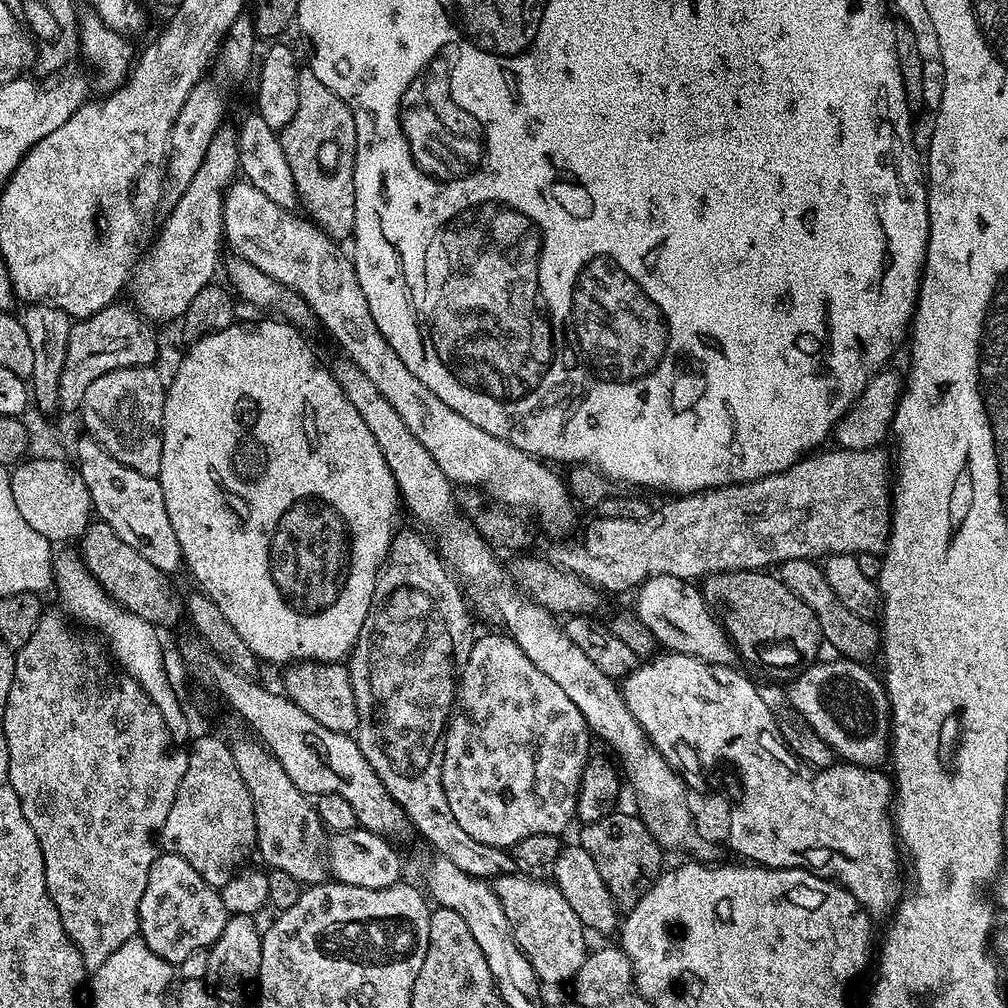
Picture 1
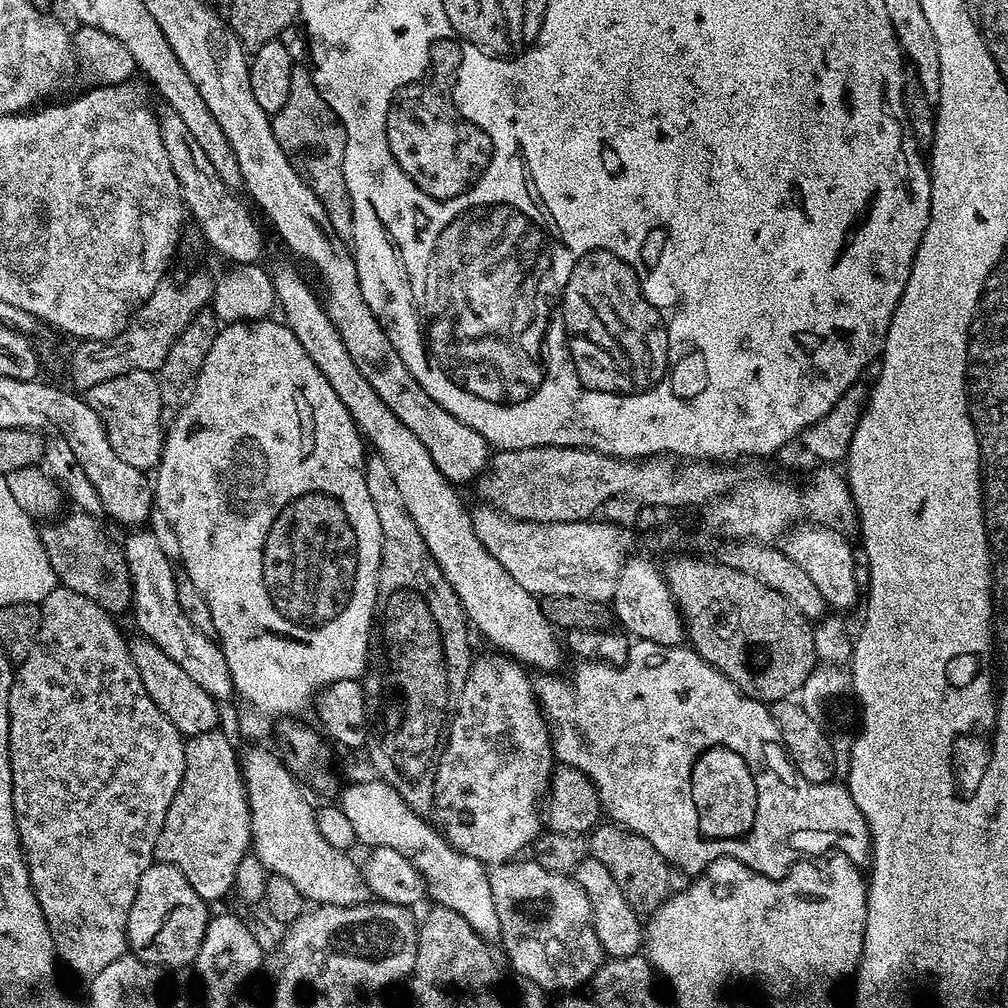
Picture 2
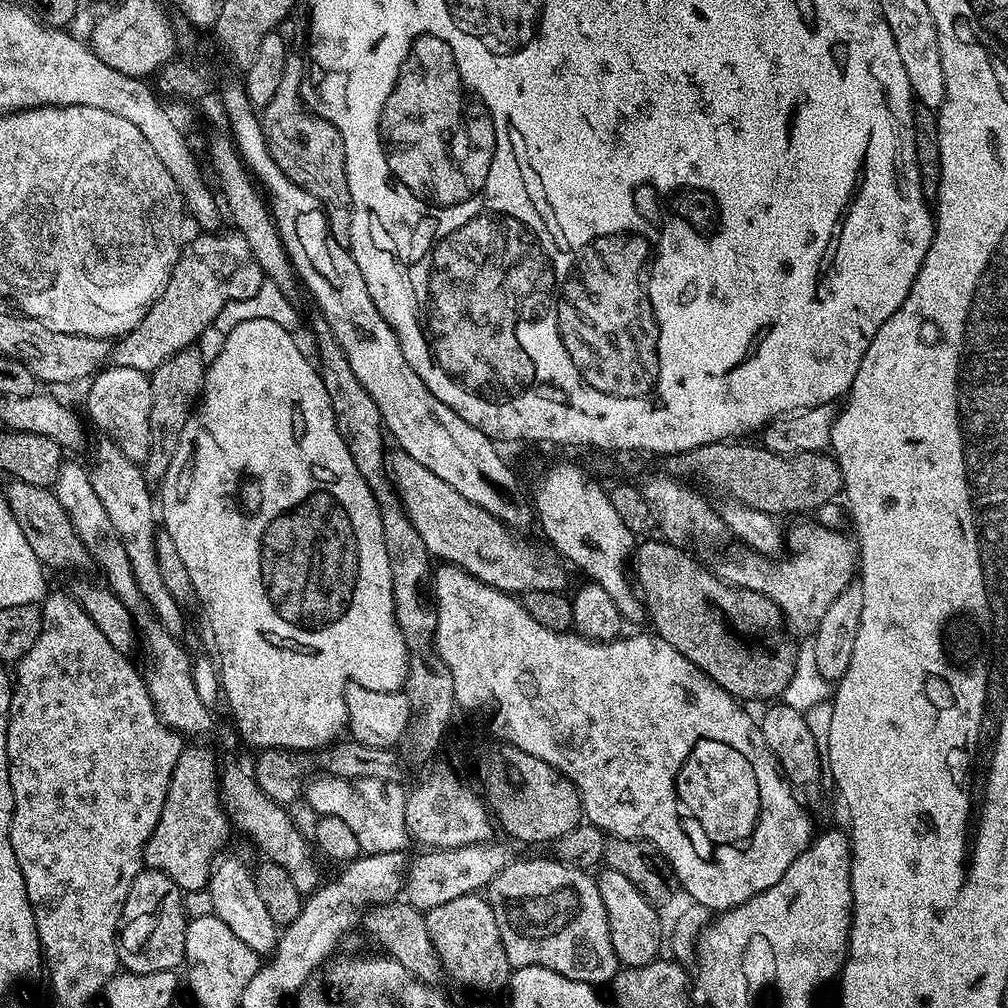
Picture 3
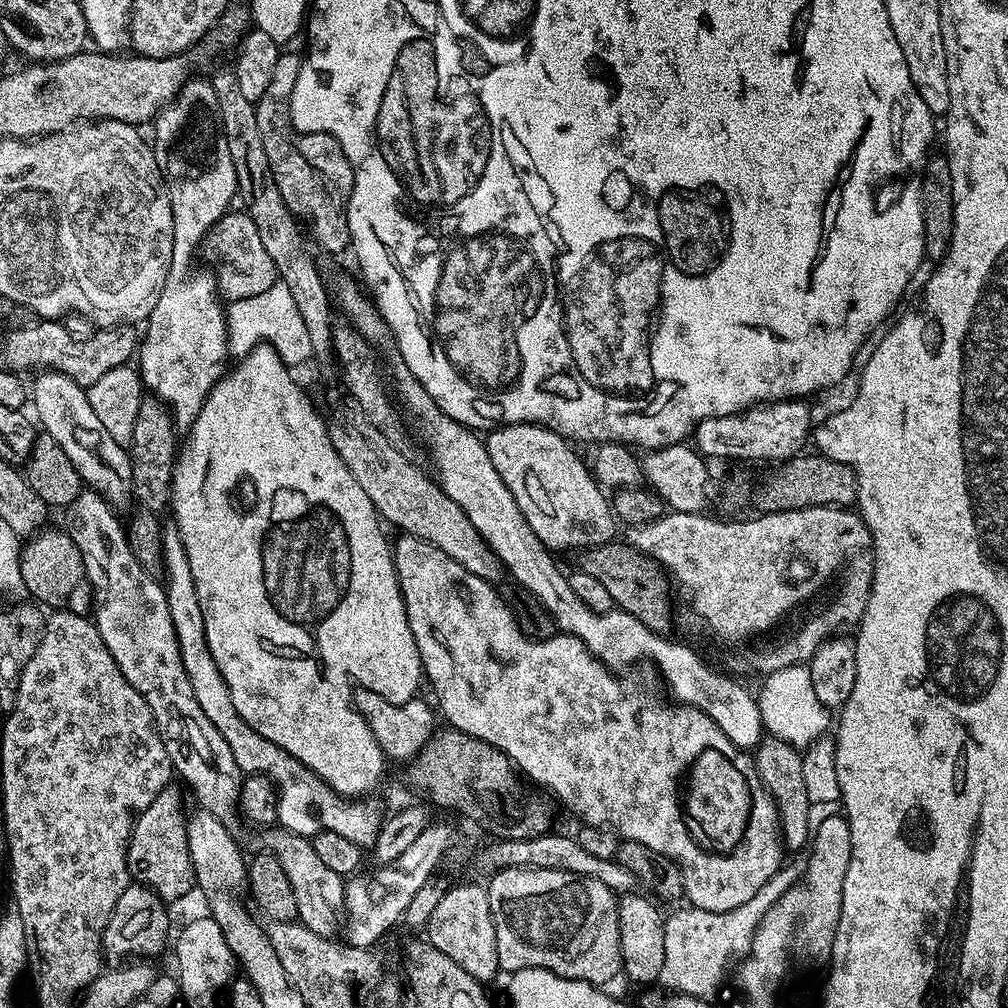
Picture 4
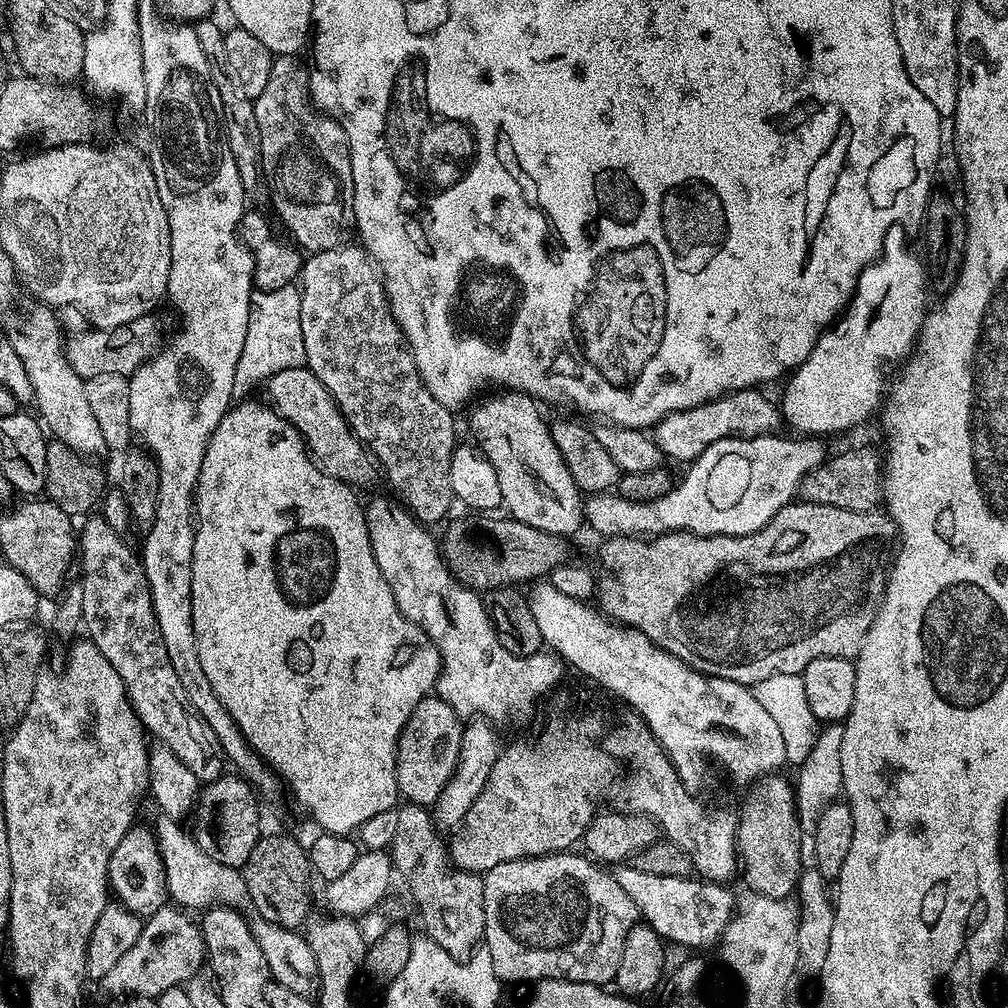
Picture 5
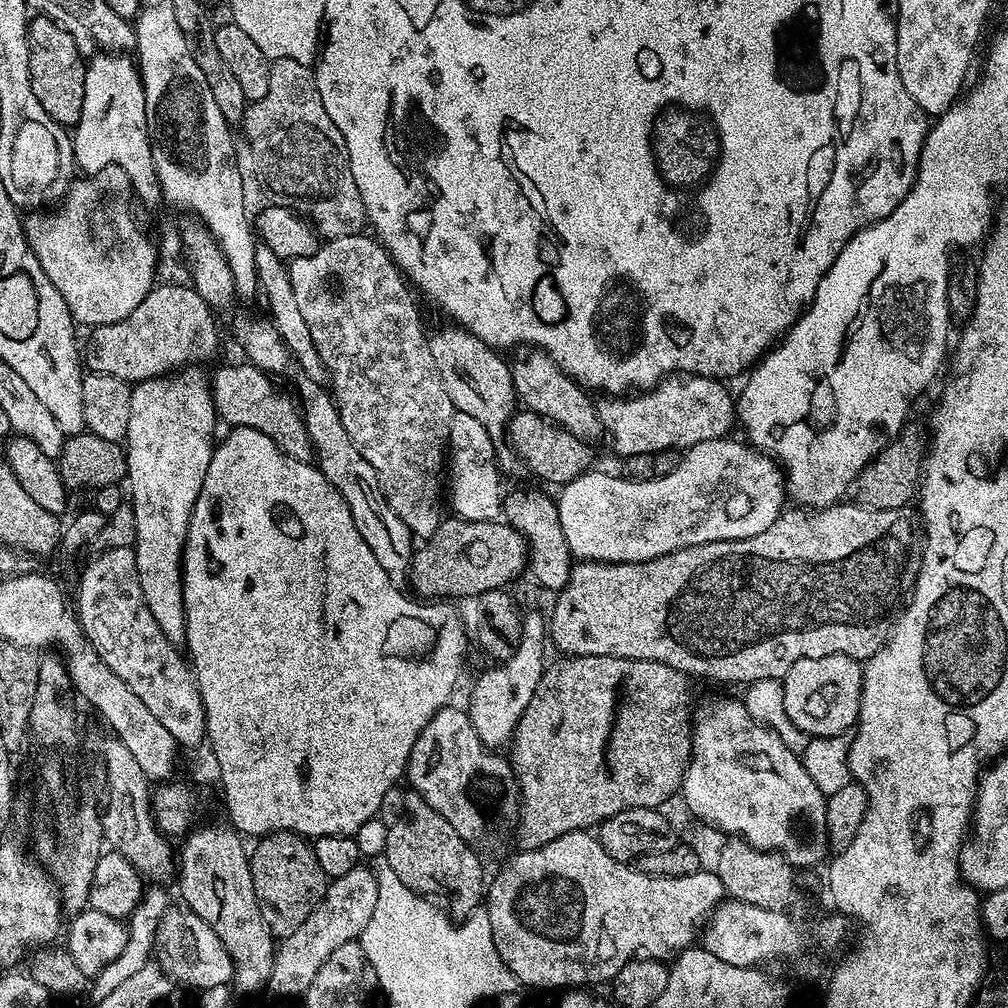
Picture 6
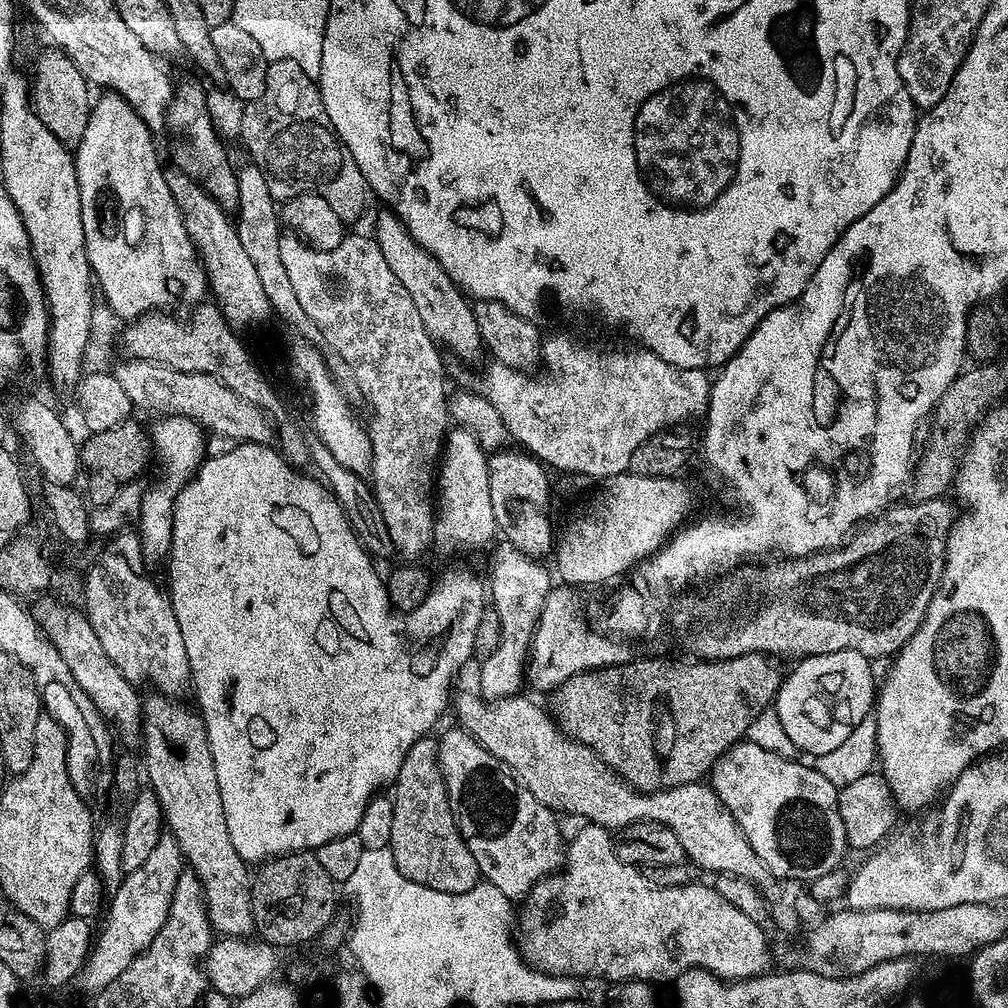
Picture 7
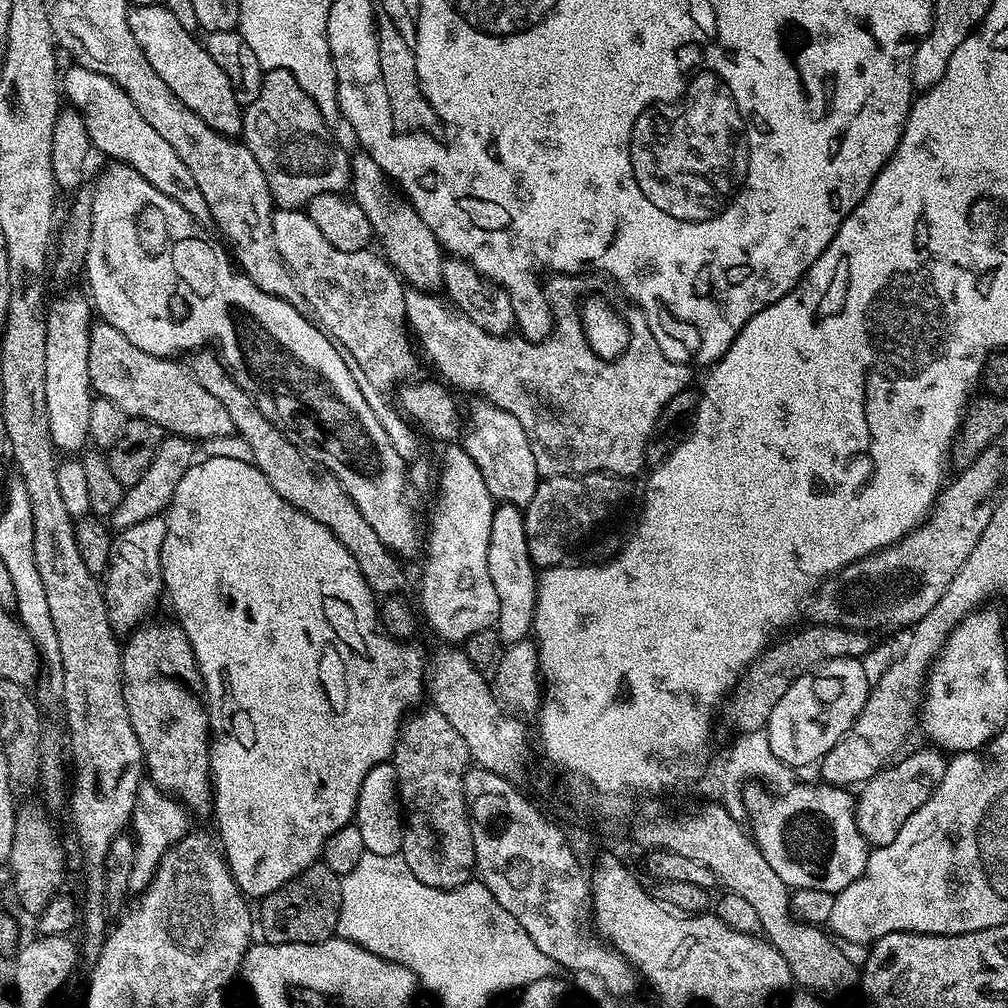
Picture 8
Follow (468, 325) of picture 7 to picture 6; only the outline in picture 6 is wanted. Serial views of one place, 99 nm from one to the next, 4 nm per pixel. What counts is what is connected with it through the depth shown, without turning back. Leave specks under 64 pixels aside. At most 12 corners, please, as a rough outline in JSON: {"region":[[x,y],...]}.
{"region":[[459,326],[429,335],[453,409],[503,441],[518,408],[509,361]]}

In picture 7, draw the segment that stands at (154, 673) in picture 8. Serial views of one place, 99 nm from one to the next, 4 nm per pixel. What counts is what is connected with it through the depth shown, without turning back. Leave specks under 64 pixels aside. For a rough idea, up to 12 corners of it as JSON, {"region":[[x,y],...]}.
{"region":[[143,701],[146,784],[213,933],[256,931],[204,717]]}

